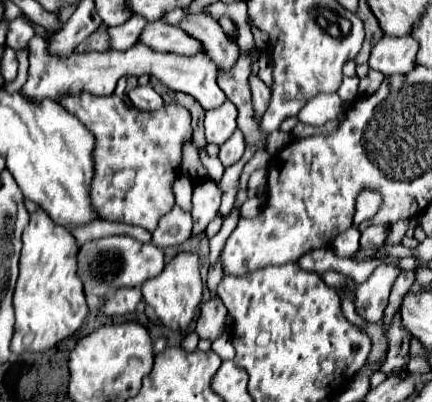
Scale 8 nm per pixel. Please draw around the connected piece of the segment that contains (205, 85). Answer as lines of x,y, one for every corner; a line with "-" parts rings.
33,38
29,42
29,80
21,88
21,94
25,98
35,98
37,102
41,98
51,98
55,102
61,102
65,96
91,92
95,96
113,94
117,80
121,76
141,76
149,74
159,78
165,86
169,86
175,92
191,94
205,110
221,106
227,98
225,92
217,86
217,66
207,54
195,54
195,56
181,56
181,54
161,54
155,50
149,50
143,44
135,44
133,48
125,52
85,52
85,54
71,54
69,58
57,58
47,52
47,42
43,38

